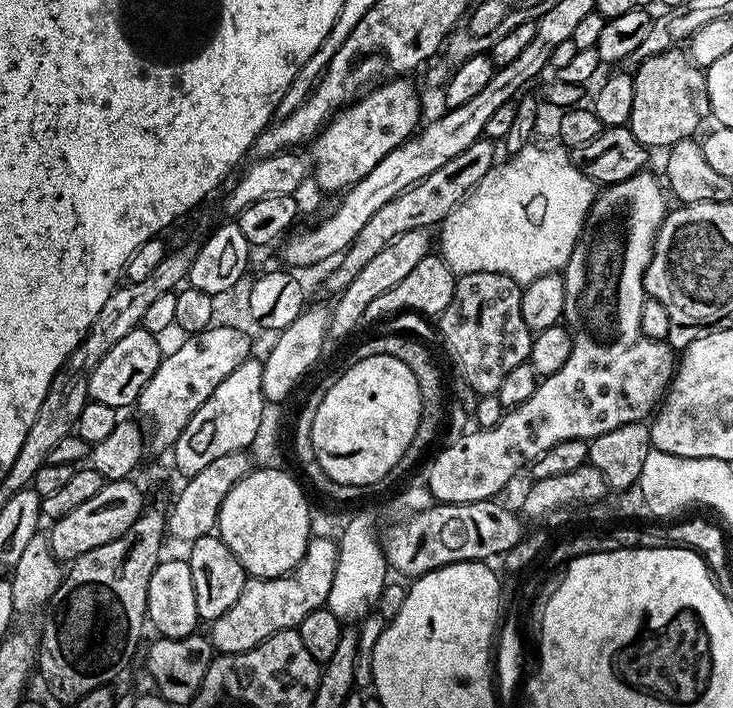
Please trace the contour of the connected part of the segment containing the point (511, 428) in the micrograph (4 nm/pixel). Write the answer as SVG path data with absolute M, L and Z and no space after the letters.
M645 170L639 172L634 178L626 178L626 182L618 182L617 184L609 184L597 195L592 201L592 208L588 211L588 218L584 225L584 231L580 233L578 242L574 246L574 250L570 254L568 263L562 269L564 285L566 286L566 306L564 307L563 323L569 332L572 333L572 349L570 350L570 358L566 358L566 366L562 366L562 370L558 370L554 374L543 377L537 383L534 394L530 394L530 398L526 398L526 402L522 406L505 411L501 420L493 428L480 428L465 431L464 435L457 436L448 444L436 457L432 460L432 465L428 468L428 481L426 487L432 495L433 501L441 504L461 504L462 502L478 502L479 500L490 500L499 497L499 492L511 482L516 476L516 471L520 467L531 465L542 454L546 454L546 450L550 450L550 446L554 446L558 442L566 442L567 440L586 440L592 441L602 434L606 434L606 430L614 430L618 426L626 426L626 422L638 422L639 420L647 421L650 414L655 413L658 405L663 401L664 393L668 391L668 385L672 382L672 377L676 371L678 363L677 353L671 344L662 340L652 340L642 330L642 306L646 299L644 290L644 275L646 274L646 266L652 257L652 247L656 241L656 235L660 229L660 224L666 215L666 207L664 208L665 189L651 176L651 171Z

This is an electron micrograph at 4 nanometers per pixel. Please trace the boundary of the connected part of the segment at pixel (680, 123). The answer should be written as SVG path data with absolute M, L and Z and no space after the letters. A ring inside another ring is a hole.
M673 46L666 52L654 54L638 64L634 82L634 110L630 110L627 127L645 148L667 149L680 140L697 135L700 123L709 119L712 107L708 97L708 78L687 51ZM680 50L680 52L679 52Z

